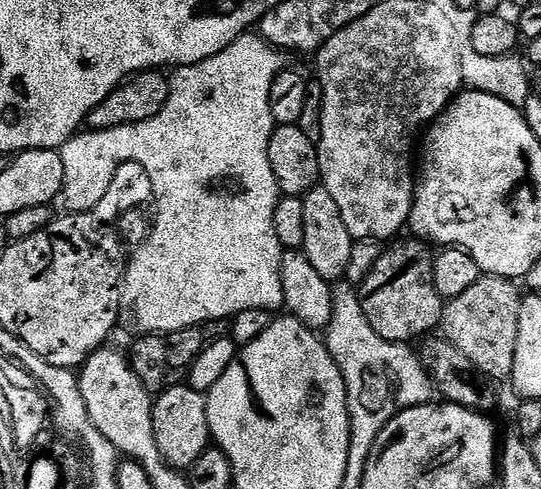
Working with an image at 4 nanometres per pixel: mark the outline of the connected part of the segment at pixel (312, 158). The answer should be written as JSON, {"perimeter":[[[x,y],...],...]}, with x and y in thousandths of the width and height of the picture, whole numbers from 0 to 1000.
{"perimeter":[[[508,256],[499,288],[501,309],[521,307],[518,323],[518,389],[523,399],[538,397],[543,405],[516,403],[514,423],[506,436],[510,450],[510,483],[518,491],[523,513],[556,513],[562,499],[562,417],[558,403],[579,389],[591,372],[591,335],[588,333],[588,301],[569,278],[562,278],[558,260]]]}

